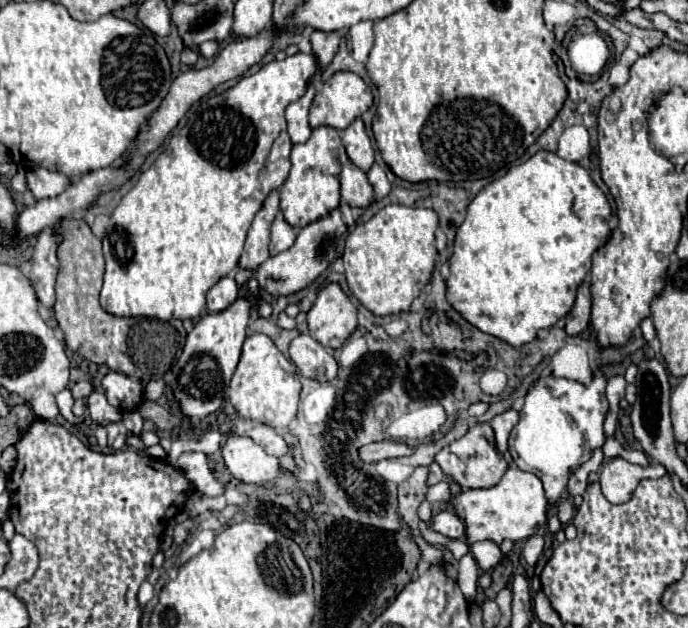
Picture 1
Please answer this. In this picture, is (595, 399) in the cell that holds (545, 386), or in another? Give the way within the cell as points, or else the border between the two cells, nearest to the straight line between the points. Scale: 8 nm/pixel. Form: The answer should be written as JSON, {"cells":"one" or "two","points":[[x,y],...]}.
{"cells":"one","points":[[573,391],[587,400]]}

